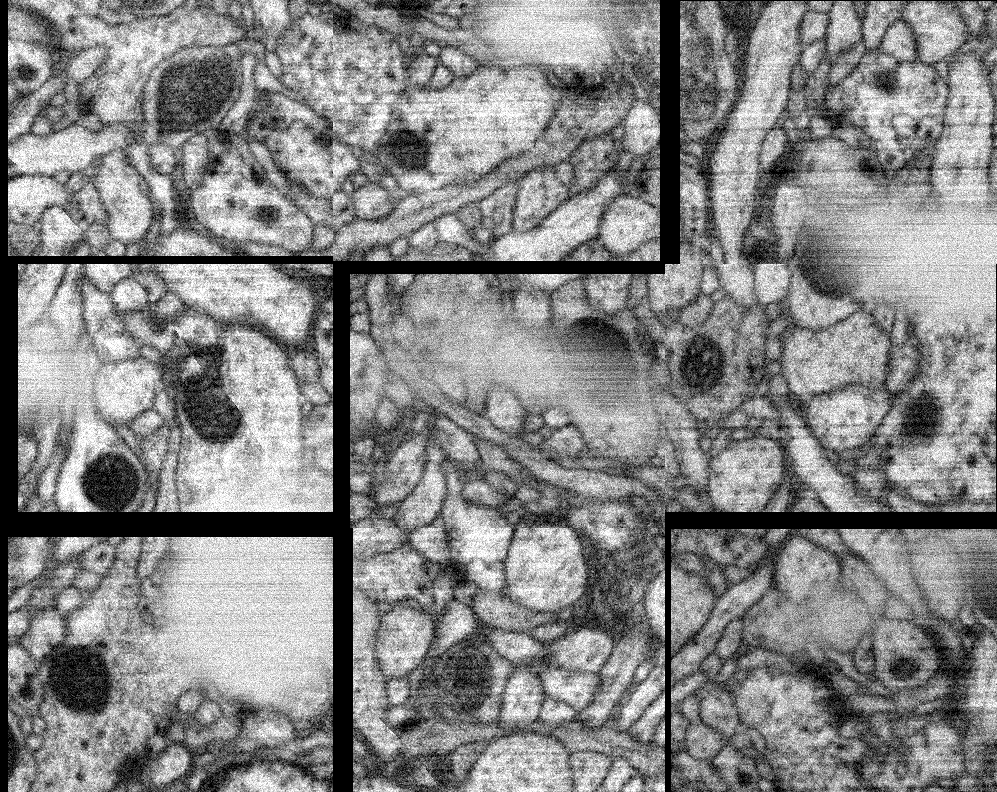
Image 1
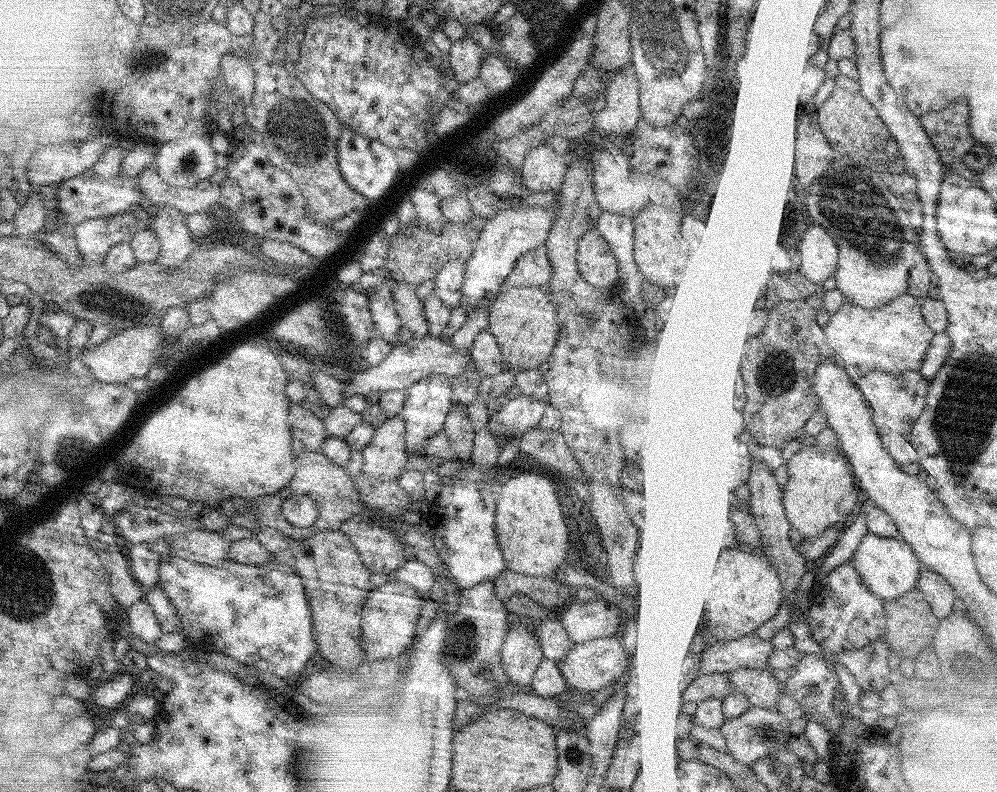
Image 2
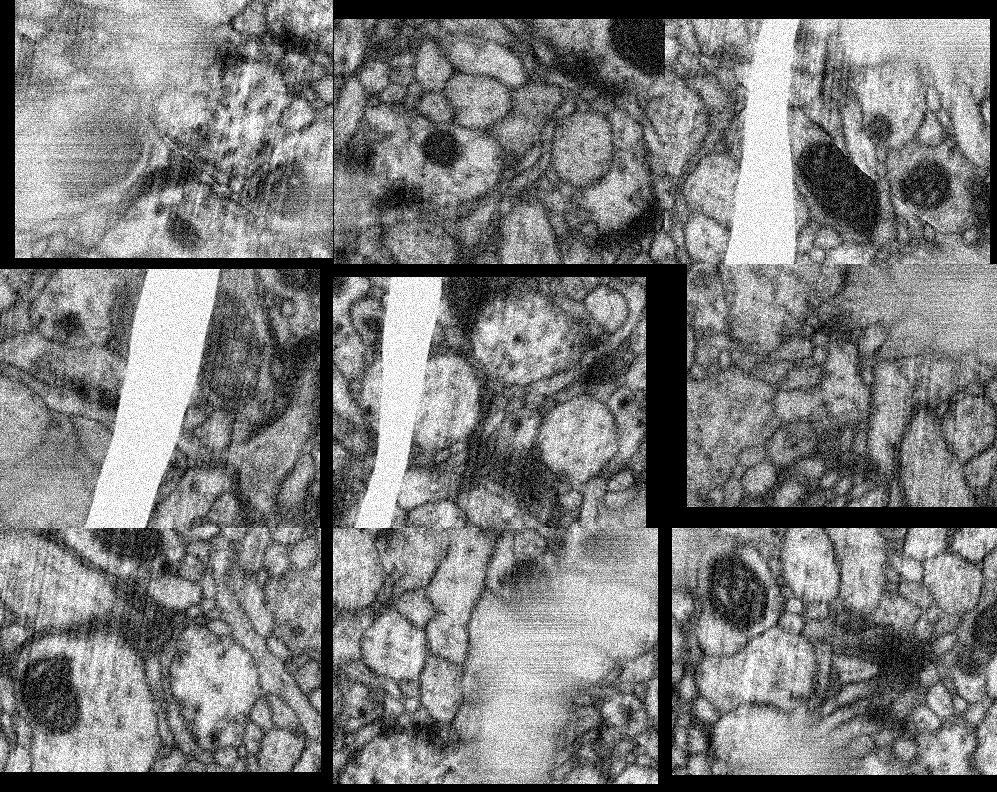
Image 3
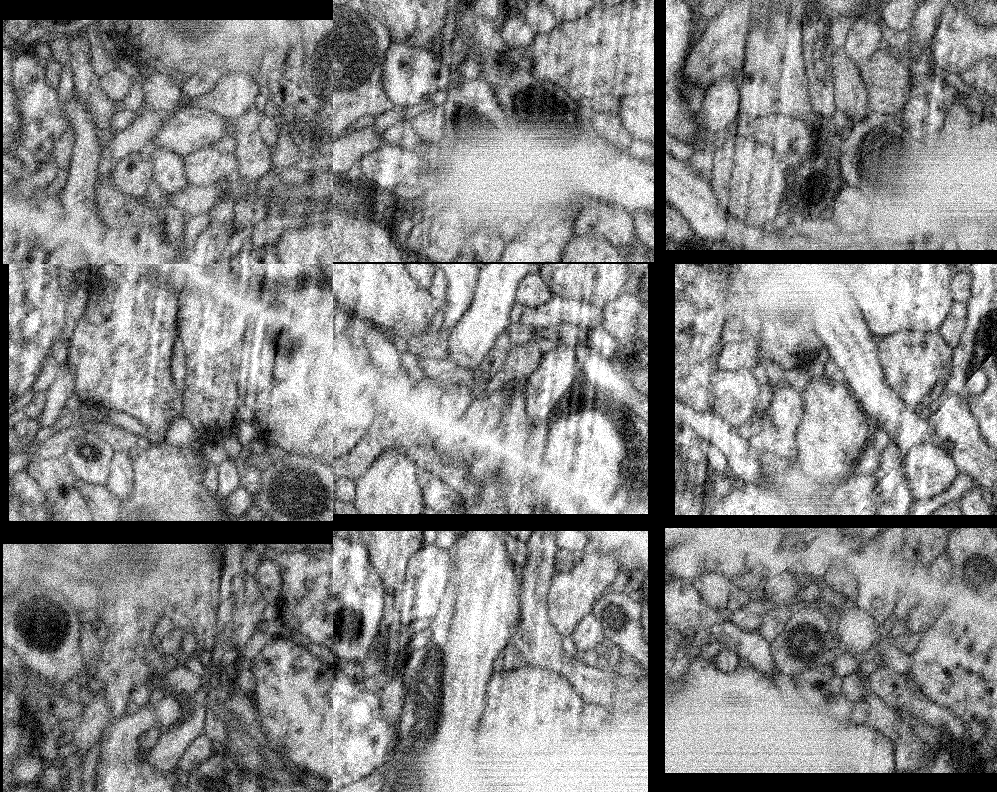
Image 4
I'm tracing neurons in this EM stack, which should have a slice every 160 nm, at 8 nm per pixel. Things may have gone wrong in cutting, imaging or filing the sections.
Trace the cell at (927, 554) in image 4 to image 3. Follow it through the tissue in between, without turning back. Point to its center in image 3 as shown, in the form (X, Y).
(440, 689)

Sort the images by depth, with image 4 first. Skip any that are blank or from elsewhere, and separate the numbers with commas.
4, 2, 1, 3

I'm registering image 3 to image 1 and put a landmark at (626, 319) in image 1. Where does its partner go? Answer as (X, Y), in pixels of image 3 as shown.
(831, 113)

